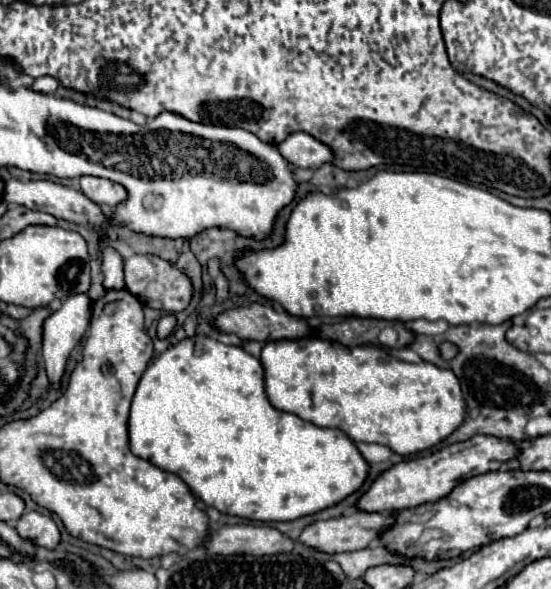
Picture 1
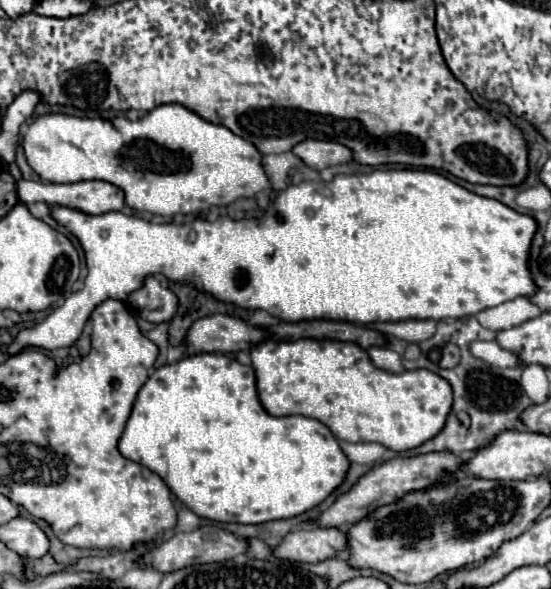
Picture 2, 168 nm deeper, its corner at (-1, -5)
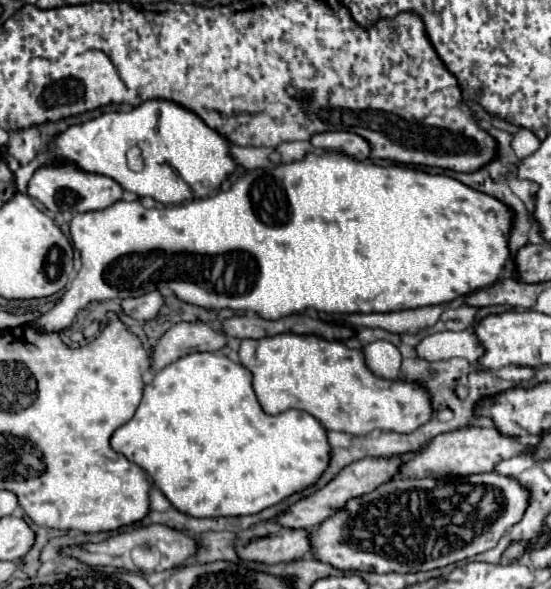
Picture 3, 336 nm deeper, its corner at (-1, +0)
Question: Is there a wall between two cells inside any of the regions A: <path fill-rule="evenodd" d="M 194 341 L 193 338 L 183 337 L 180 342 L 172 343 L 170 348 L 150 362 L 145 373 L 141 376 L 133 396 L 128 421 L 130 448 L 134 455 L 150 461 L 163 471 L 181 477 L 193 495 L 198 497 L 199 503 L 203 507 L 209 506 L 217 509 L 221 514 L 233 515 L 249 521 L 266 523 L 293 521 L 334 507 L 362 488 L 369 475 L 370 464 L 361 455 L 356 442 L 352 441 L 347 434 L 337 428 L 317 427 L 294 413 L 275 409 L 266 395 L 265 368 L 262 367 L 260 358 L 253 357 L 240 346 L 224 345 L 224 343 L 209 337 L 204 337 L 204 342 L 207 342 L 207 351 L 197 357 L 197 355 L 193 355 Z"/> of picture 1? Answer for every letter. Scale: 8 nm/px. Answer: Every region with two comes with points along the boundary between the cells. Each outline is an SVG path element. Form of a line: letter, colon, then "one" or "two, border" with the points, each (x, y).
A: one

